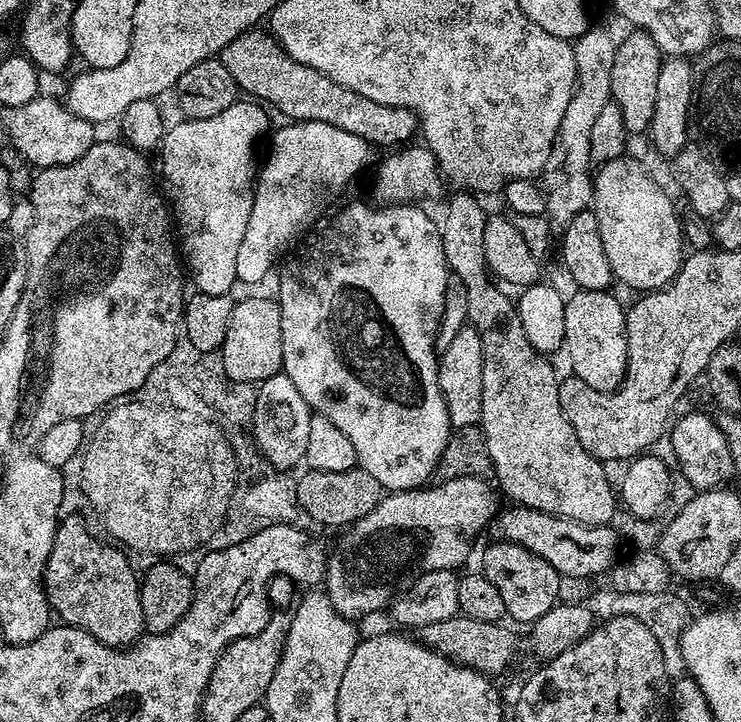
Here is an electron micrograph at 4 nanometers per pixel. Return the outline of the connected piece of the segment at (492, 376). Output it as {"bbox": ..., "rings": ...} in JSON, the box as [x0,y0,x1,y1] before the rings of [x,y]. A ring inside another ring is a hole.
{"bbox":[439,190,618,524],"rings":[[[456,190],[448,200],[448,209],[444,212],[444,221],[439,221],[442,238],[442,254],[446,254],[448,271],[462,278],[467,291],[467,323],[478,330],[478,338],[482,338],[482,414],[479,427],[484,433],[486,448],[490,450],[490,462],[495,479],[500,479],[498,488],[512,499],[513,505],[522,508],[533,508],[546,514],[561,516],[579,524],[613,523],[618,508],[618,496],[614,491],[613,481],[608,480],[603,463],[591,456],[582,446],[578,434],[574,434],[574,426],[566,418],[562,410],[562,402],[558,402],[558,386],[561,377],[556,376],[552,364],[545,353],[534,350],[530,346],[530,338],[526,338],[526,330],[522,330],[522,318],[518,314],[516,304],[503,292],[505,289],[490,275],[486,262],[486,245],[482,243],[486,235],[486,222],[489,213],[479,204],[477,197],[468,190]]]}

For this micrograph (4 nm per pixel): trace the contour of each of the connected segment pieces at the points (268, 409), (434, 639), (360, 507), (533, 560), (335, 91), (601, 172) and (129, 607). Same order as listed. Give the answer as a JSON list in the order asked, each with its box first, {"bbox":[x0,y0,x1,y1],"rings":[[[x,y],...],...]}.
[{"bbox":[250,374,313,470],"rings":[[[281,374],[261,380],[256,388],[256,405],[252,408],[250,433],[252,439],[256,441],[256,447],[260,449],[260,455],[279,470],[291,470],[290,468],[294,467],[296,463],[301,463],[306,454],[306,442],[310,438],[310,422],[313,415],[306,398],[302,398],[302,394],[298,394],[294,382],[290,382],[288,376]]]},{"bbox":[418,614,516,678],"rings":[[[457,614],[454,618],[446,618],[446,622],[430,622],[430,626],[422,626],[418,629],[418,639],[452,663],[496,678],[499,672],[506,671],[516,660],[516,636],[507,626],[504,622],[478,622],[478,618]]]},{"bbox":[295,466,386,529],"rings":[[[359,466],[350,470],[318,470],[305,471],[305,476],[295,481],[296,501],[299,511],[316,524],[325,524],[328,528],[347,529],[358,518],[370,514],[374,506],[386,494],[386,489],[374,474],[366,474],[366,470]]]},{"bbox":[482,543,562,626],"rings":[[[495,543],[484,552],[482,575],[490,582],[494,582],[498,594],[502,594],[507,619],[517,620],[524,626],[531,626],[535,620],[542,618],[542,614],[546,614],[546,610],[553,608],[561,599],[562,577],[554,570],[554,566],[550,566],[550,562],[538,558],[538,554],[517,544]]]},{"bbox":[218,31,418,150],"rings":[[[260,31],[242,33],[234,38],[234,42],[227,44],[218,57],[226,70],[230,70],[241,93],[263,102],[269,109],[277,108],[282,115],[288,116],[284,118],[289,121],[326,122],[330,126],[338,126],[338,130],[358,134],[358,138],[377,149],[392,150],[407,145],[411,141],[408,139],[417,135],[418,121],[413,112],[398,106],[386,106],[382,102],[370,102],[370,98],[354,94],[354,90],[334,82],[326,74],[290,58],[275,36]]]},{"bbox":[591,155,686,294],"rings":[[[623,155],[619,156],[616,160],[611,160],[606,164],[599,165],[598,171],[594,176],[591,211],[595,212],[598,218],[598,231],[602,233],[602,247],[606,250],[606,258],[610,258],[613,277],[615,277],[619,283],[621,280],[628,288],[637,288],[637,293],[647,294],[655,292],[658,288],[663,288],[664,285],[669,284],[670,281],[676,277],[686,255],[686,244],[681,237],[681,217],[678,215],[677,205],[670,198],[666,198],[666,194],[662,194],[662,190],[658,190],[658,182],[654,182],[654,179],[651,178],[651,174],[639,159],[628,159],[629,157],[627,155]]]},{"bbox":[44,514,145,648],"rings":[[[68,514],[56,526],[54,546],[44,571],[48,607],[70,628],[81,628],[111,648],[131,646],[145,635],[141,577],[115,543],[99,540],[88,529],[83,515]]]}]

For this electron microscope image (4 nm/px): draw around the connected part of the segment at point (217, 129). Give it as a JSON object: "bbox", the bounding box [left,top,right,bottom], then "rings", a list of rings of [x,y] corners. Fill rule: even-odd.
{"bbox":[158,98,269,296],"rings":[[[240,98],[226,106],[222,114],[214,114],[214,118],[181,119],[181,124],[173,128],[171,125],[165,131],[158,145],[158,172],[164,175],[163,187],[174,213],[178,248],[191,283],[192,280],[196,283],[197,293],[226,296],[233,291],[232,287],[237,287],[238,246],[246,238],[242,221],[252,209],[254,181],[258,175],[257,165],[252,165],[252,147],[264,131],[269,131],[267,114],[259,103]]]}

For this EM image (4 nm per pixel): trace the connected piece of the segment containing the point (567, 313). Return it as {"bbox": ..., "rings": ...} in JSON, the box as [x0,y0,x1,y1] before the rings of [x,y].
{"bbox":[563,290,628,392],"rings":[[[576,290],[573,293],[564,302],[563,351],[568,352],[571,375],[582,378],[582,382],[594,390],[612,392],[620,387],[628,373],[625,305],[620,305],[611,291]]]}

